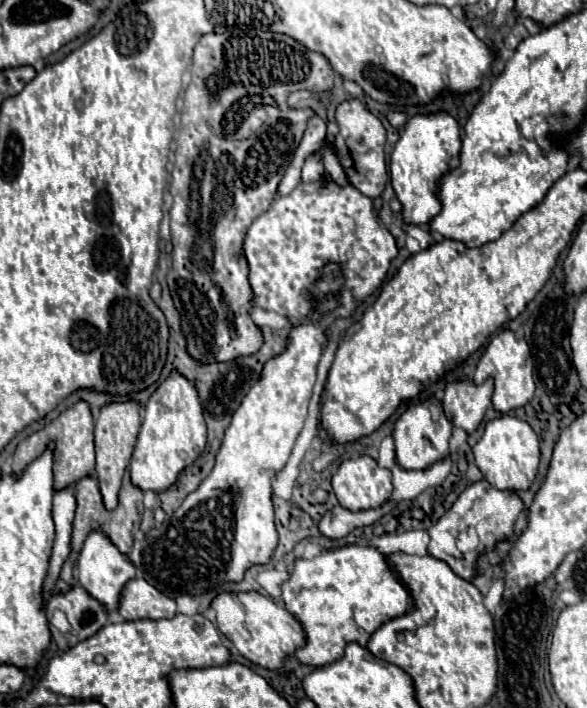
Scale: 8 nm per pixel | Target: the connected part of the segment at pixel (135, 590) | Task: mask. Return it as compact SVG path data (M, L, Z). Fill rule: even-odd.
M131 579L125 583L119 613L125 621L135 619L171 619L175 615L175 601L151 587L145 579Z

